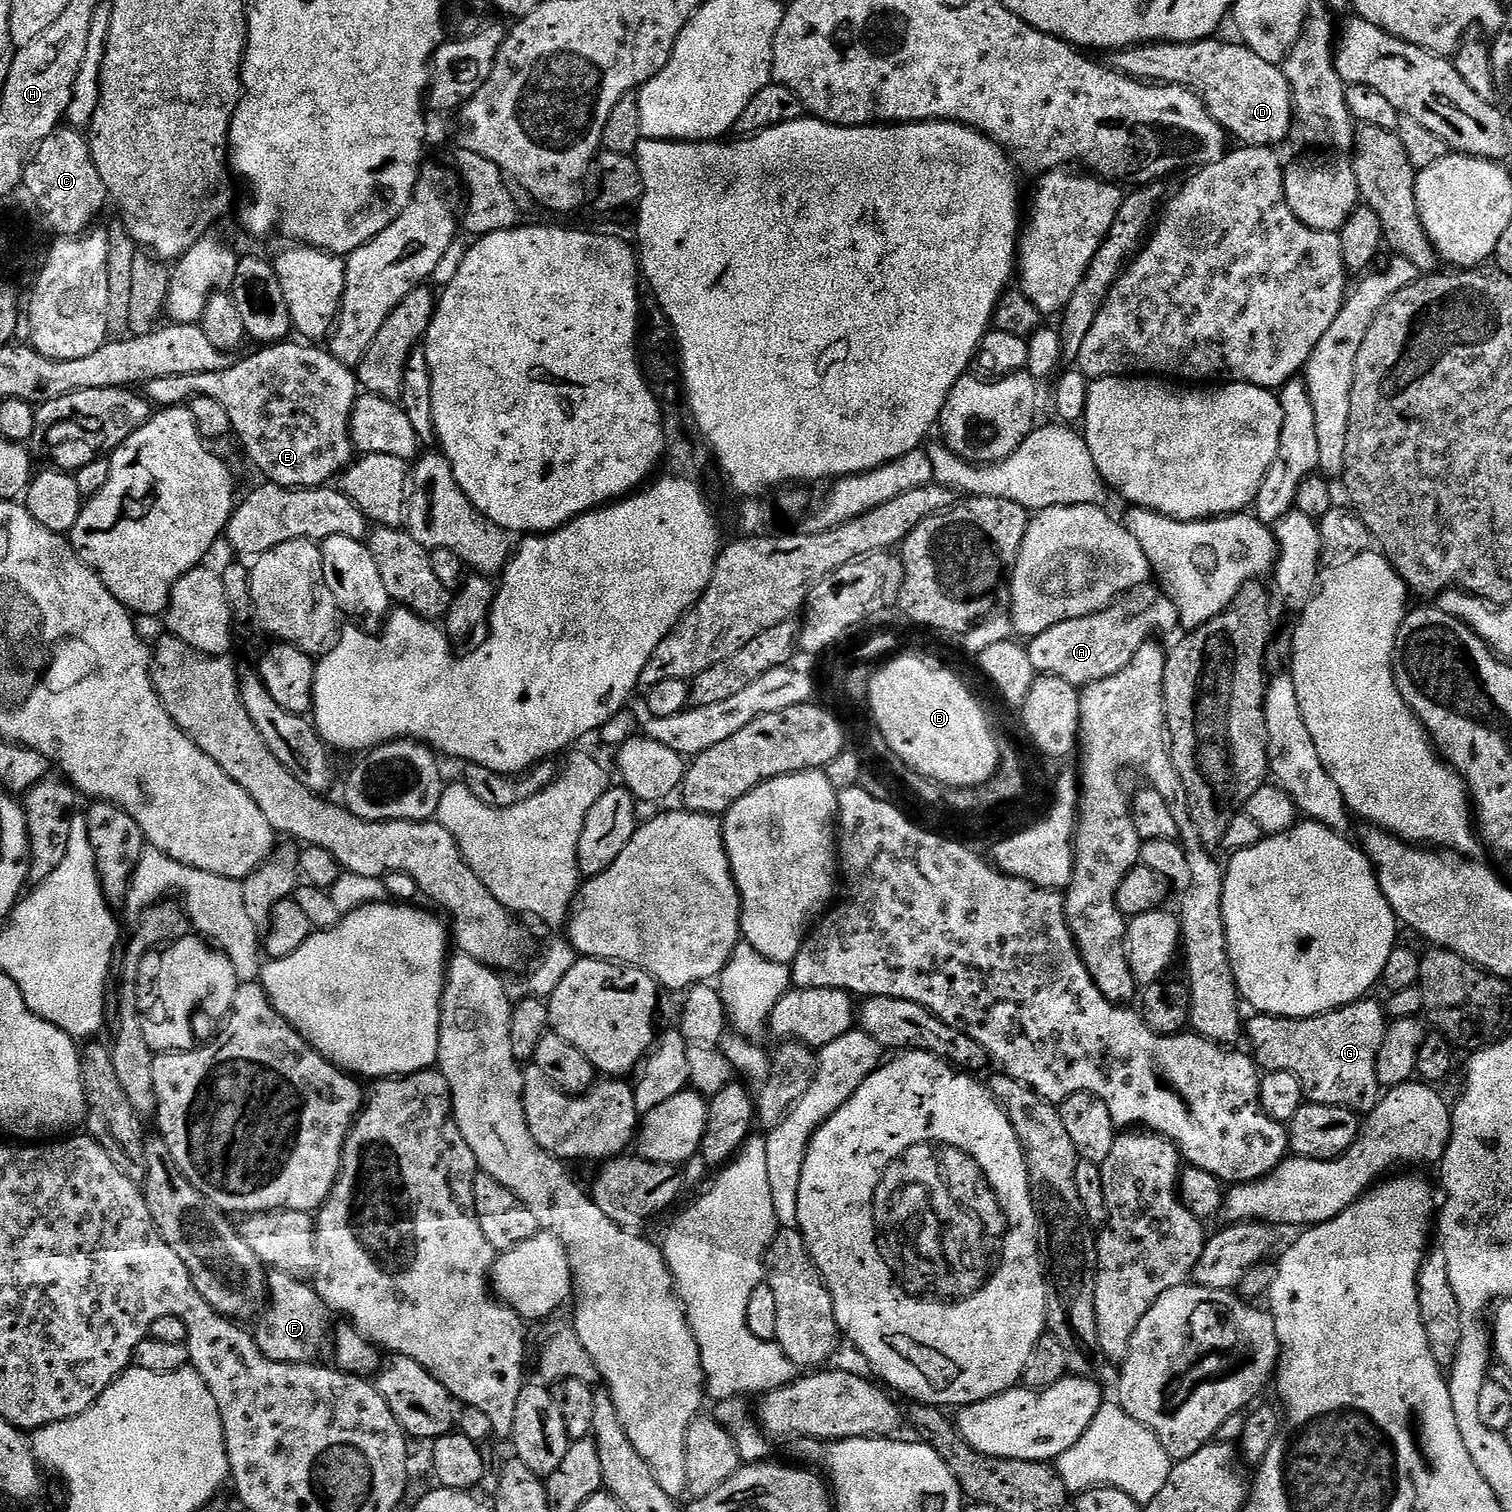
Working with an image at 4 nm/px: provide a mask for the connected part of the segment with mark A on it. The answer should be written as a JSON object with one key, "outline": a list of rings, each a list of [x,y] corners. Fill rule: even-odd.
{"outline":[[[1149,582],[1132,588],[1125,596],[1120,596],[1101,612],[1095,612],[1082,618],[1070,618],[1058,622],[1058,626],[1050,626],[1050,630],[1042,630],[1042,634],[1031,637],[1026,647],[1030,654],[1030,666],[1034,666],[1037,674],[1062,678],[1077,686],[1092,684],[1102,678],[1110,678],[1118,674],[1138,654],[1142,645],[1149,643],[1155,632],[1177,631],[1180,615],[1176,613],[1174,602],[1155,583]]]}

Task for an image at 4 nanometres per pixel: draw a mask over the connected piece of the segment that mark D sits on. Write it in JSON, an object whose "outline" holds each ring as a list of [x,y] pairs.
{"outline":[[[1209,38],[1189,44],[1135,44],[1133,48],[1113,51],[1111,56],[1111,67],[1132,80],[1153,84],[1177,84],[1180,88],[1189,88],[1195,92],[1225,133],[1229,137],[1237,136],[1241,145],[1267,148],[1289,139],[1293,122],[1292,91],[1284,77],[1284,69],[1279,64],[1271,64],[1258,58],[1243,43],[1223,44],[1220,38]]]}

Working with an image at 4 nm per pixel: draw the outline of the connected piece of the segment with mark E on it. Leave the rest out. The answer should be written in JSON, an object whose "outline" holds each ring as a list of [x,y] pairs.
{"outline":[[[281,342],[261,347],[259,350],[256,350],[260,352],[246,357],[245,360],[238,361],[237,364],[236,361],[229,363],[228,367],[222,370],[210,370],[209,372],[199,372],[198,374],[166,374],[165,377],[154,378],[143,385],[143,395],[153,405],[160,408],[179,408],[187,405],[193,396],[214,398],[214,402],[219,402],[226,409],[226,414],[230,414],[234,436],[240,439],[240,444],[244,447],[245,454],[252,459],[253,466],[264,475],[263,479],[265,481],[280,484],[283,488],[318,488],[327,485],[329,482],[335,481],[354,459],[352,435],[348,433],[348,427],[350,426],[350,418],[352,417],[352,408],[356,405],[358,395],[358,376],[349,365],[338,362],[338,358],[334,358],[327,347],[313,346],[308,342],[296,342],[300,344],[292,343]]]}

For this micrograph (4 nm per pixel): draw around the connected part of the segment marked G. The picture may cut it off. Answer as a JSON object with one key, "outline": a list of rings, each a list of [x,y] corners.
{"outline":[[[1373,998],[1355,1000],[1341,1008],[1323,1012],[1317,1016],[1308,1016],[1305,1020],[1290,1020],[1287,1016],[1269,1016],[1252,1014],[1246,1020],[1246,1040],[1252,1043],[1254,1059],[1264,1072],[1289,1072],[1302,1082],[1304,1099],[1309,1104],[1322,1106],[1342,1106],[1357,1114],[1369,1114],[1375,1110],[1382,1096],[1378,1082],[1376,1063],[1378,1050],[1382,1046],[1384,1031],[1390,1023],[1386,1008]]]}

